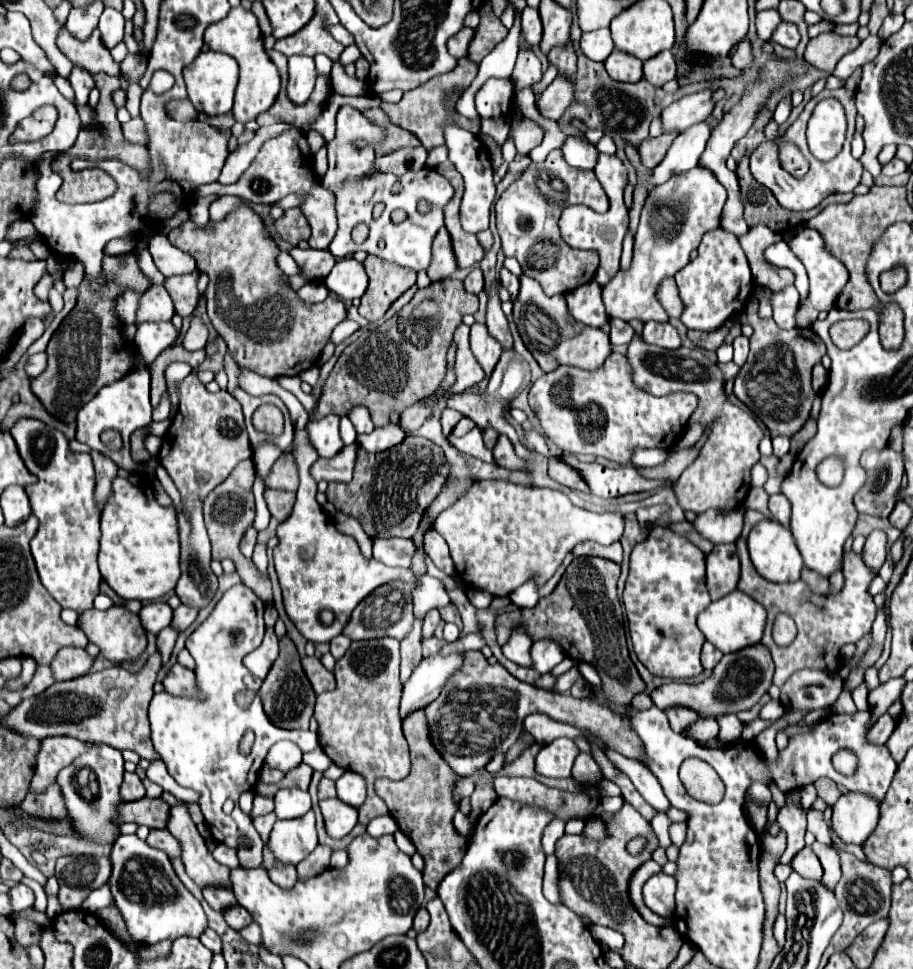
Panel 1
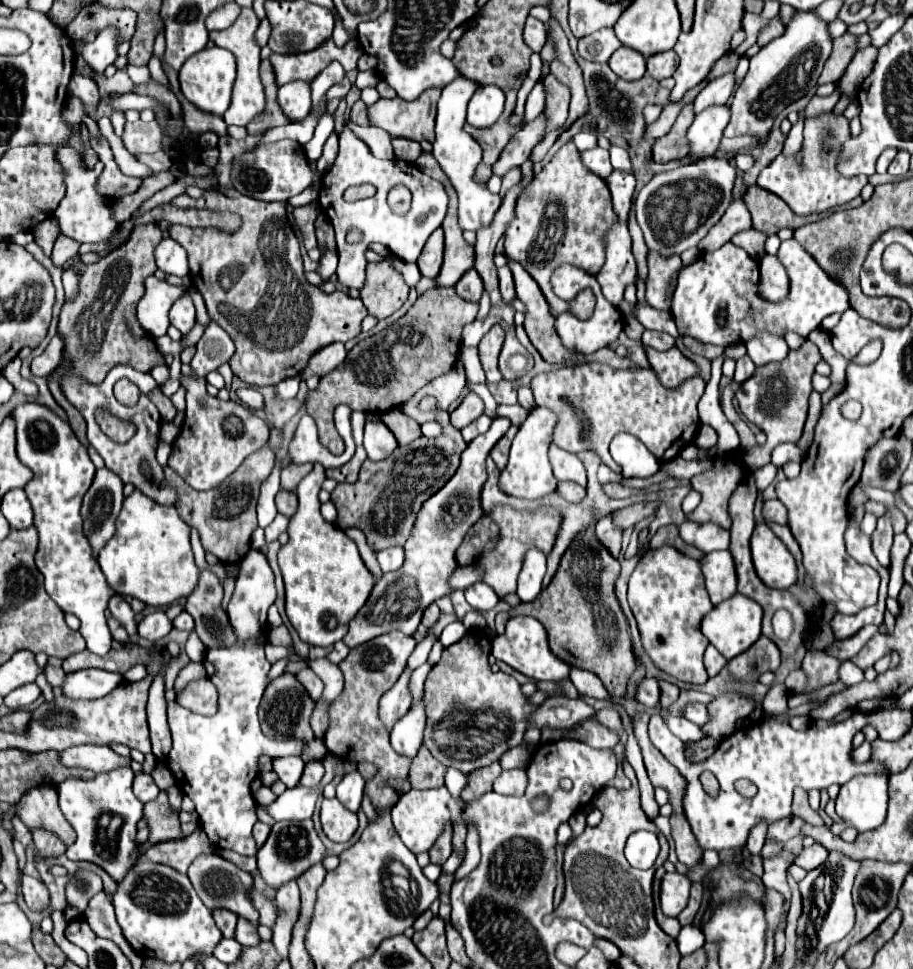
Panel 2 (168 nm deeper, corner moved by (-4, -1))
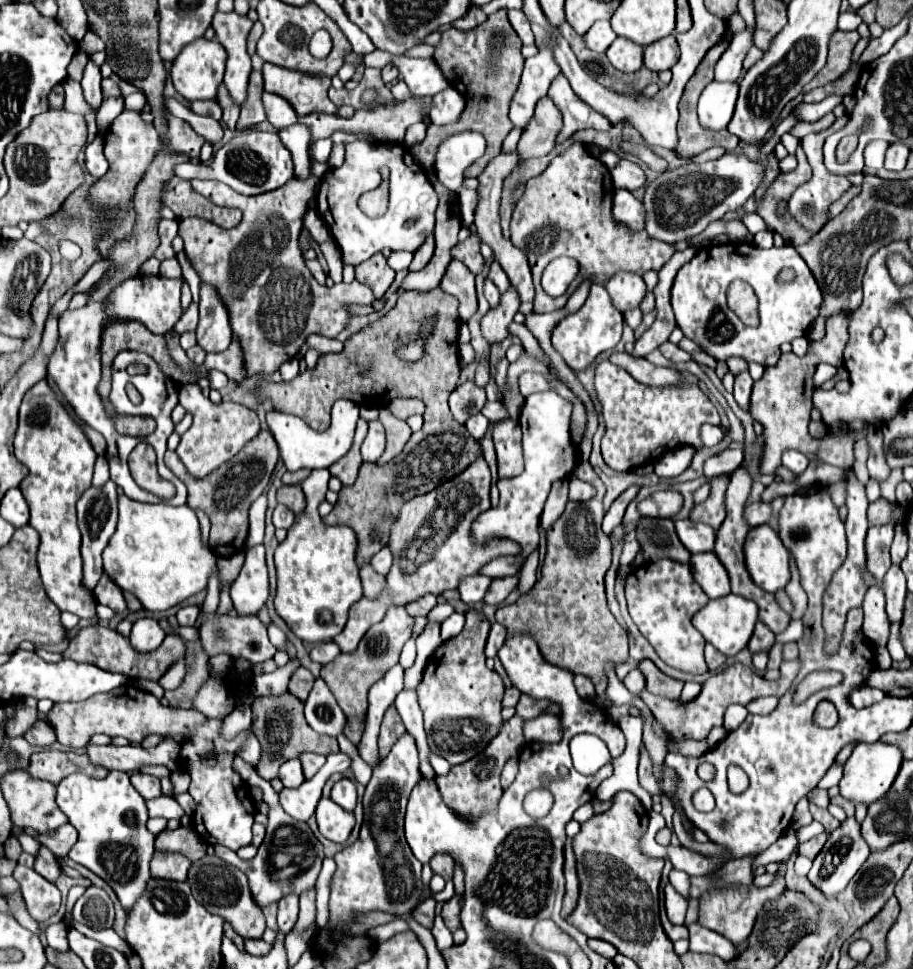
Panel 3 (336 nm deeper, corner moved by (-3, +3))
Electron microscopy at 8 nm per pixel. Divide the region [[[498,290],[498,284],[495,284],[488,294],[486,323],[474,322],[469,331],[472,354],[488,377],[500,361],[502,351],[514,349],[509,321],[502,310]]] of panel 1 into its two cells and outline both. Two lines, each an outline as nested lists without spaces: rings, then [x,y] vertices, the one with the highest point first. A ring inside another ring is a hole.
[[[498,284],[490,290],[487,311],[486,311],[486,327],[488,332],[502,347],[502,351],[514,349],[513,338],[509,329],[509,321],[504,314],[500,297],[498,296]]]
[[[474,322],[469,331],[469,346],[475,360],[483,368],[485,376],[491,377],[500,361],[502,347],[488,332],[485,323]]]

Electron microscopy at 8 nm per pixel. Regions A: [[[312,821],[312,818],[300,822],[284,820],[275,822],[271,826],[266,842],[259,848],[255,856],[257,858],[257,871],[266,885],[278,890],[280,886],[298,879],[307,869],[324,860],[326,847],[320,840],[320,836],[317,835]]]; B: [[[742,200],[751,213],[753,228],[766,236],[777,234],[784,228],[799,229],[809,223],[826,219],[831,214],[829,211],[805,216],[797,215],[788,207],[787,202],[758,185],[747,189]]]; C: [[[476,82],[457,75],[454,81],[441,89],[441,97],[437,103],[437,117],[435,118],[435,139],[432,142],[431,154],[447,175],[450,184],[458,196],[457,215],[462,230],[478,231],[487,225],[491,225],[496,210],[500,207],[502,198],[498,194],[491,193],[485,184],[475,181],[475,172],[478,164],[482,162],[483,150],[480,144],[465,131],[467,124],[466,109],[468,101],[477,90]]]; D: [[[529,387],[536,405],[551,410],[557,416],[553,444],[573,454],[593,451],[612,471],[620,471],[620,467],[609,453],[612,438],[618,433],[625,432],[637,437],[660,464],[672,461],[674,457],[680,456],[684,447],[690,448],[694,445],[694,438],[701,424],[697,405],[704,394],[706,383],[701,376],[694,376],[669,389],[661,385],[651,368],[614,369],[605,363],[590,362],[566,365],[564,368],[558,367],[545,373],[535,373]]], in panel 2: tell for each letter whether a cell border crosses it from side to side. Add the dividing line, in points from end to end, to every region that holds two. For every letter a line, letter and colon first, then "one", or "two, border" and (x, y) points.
A: one
B: one
C: one
D: one

